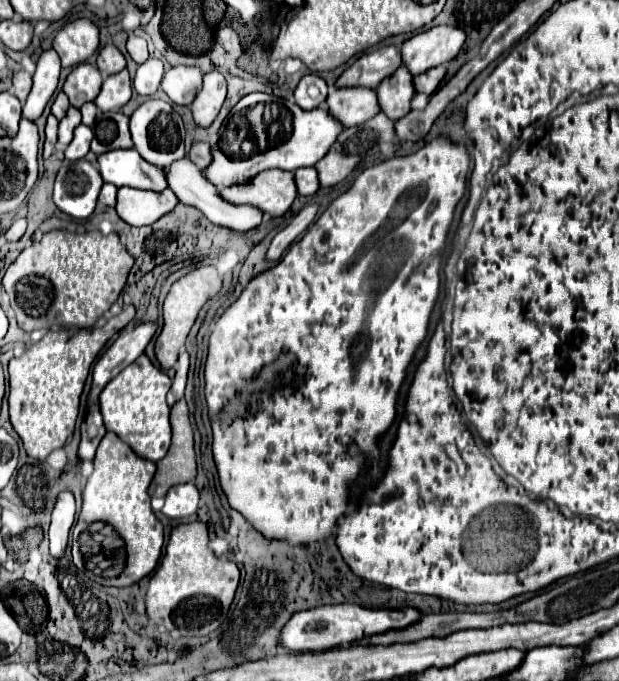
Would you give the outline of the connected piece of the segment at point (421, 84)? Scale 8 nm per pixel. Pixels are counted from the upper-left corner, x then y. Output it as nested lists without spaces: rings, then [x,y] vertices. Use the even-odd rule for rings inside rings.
[[[445,65],[435,67],[435,69],[429,69],[429,71],[413,77],[413,87],[415,87],[417,93],[431,95],[431,93],[435,93],[435,89],[439,87],[443,75],[445,75]]]

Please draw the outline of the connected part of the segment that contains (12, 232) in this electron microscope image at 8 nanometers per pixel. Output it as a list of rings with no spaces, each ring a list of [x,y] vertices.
[[[17,219],[17,221],[7,229],[5,237],[7,237],[7,241],[19,241],[19,239],[25,235],[25,231],[27,231],[27,219]]]

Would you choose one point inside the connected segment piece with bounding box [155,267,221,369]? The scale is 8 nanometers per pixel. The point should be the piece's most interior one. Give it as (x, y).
(187, 296)

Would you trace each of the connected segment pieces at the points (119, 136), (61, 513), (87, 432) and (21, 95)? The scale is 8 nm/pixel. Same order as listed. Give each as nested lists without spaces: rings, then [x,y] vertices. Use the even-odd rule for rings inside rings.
[[[119,111],[99,113],[95,123],[95,139],[91,141],[91,151],[95,155],[115,151],[115,149],[131,149],[133,139],[129,133],[129,117]]]
[[[69,489],[61,491],[57,495],[57,503],[53,507],[51,515],[51,527],[49,527],[49,543],[51,543],[51,555],[61,557],[67,547],[69,529],[75,519],[75,497]]]
[[[89,407],[87,417],[81,423],[81,443],[79,443],[79,451],[77,451],[79,463],[93,461],[95,451],[97,451],[97,445],[103,439],[105,433],[107,431],[105,431],[105,425],[103,425],[99,407]]]
[[[17,71],[13,75],[13,87],[15,87],[15,95],[21,103],[25,103],[27,95],[29,95],[29,89],[31,89],[31,75],[25,73],[25,71]]]

